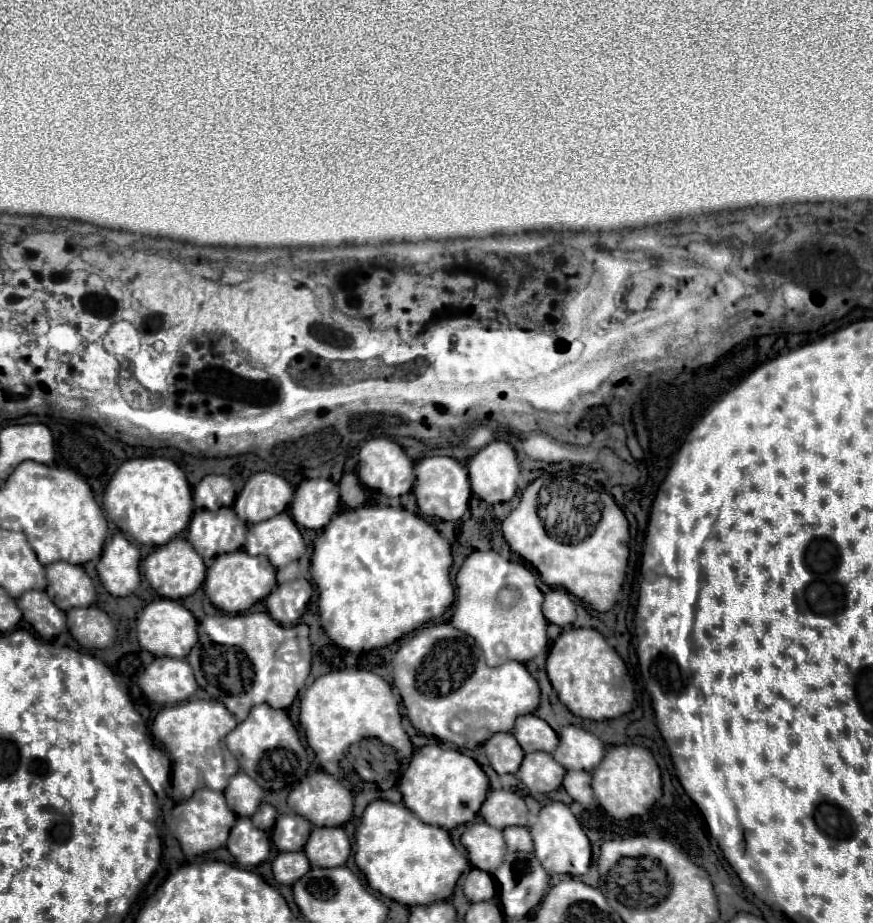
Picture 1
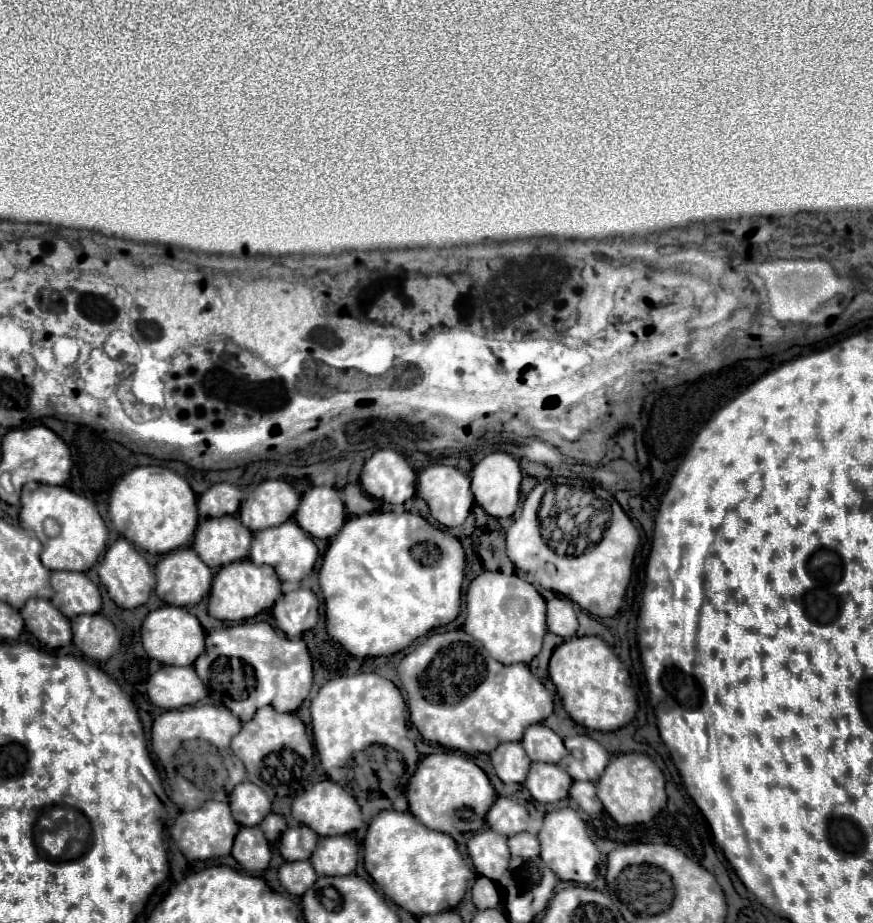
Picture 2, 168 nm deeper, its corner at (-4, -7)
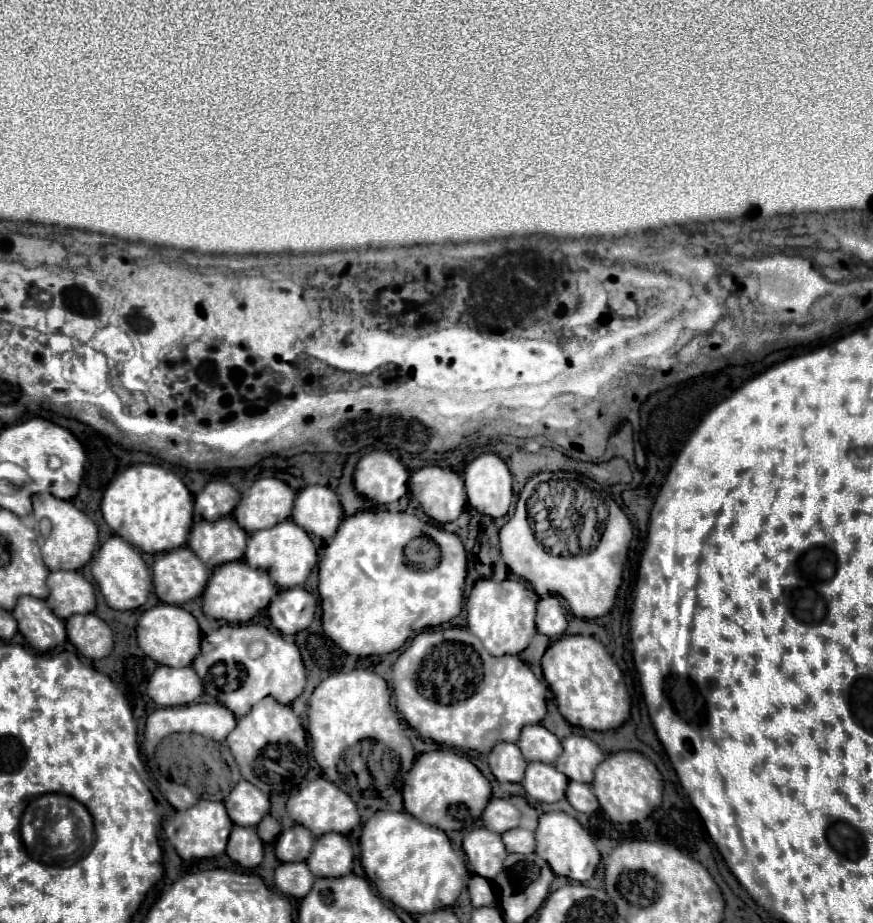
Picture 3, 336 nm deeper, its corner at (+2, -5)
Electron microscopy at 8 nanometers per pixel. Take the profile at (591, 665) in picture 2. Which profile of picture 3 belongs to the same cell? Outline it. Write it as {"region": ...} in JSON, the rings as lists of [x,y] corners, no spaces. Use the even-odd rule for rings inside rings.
{"region":[[[565,635],[543,655],[543,675],[557,699],[561,715],[589,731],[609,731],[623,725],[630,716],[631,701],[621,669],[605,645],[585,635]]]}

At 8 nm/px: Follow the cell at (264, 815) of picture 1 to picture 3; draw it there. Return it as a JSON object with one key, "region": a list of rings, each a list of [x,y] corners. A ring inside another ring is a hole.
{"region":[[[265,815],[265,817],[261,819],[261,823],[257,825],[257,835],[259,835],[261,841],[265,841],[265,843],[273,843],[279,833],[281,833],[281,825],[279,825],[271,815]]]}

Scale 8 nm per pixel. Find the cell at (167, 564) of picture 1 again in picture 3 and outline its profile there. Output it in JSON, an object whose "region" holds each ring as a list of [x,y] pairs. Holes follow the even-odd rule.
{"region":[[[189,547],[161,553],[151,569],[157,597],[171,605],[183,605],[199,597],[209,579],[207,565],[201,565]]]}

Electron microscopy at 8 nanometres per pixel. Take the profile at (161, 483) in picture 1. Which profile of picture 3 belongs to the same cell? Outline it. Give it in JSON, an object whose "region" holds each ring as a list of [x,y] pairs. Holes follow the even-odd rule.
{"region":[[[135,464],[117,473],[105,489],[101,511],[105,523],[133,547],[161,553],[183,547],[193,524],[193,495],[172,470],[157,464]]]}

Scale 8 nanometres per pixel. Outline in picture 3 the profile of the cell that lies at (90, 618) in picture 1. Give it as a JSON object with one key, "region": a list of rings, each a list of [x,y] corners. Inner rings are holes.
{"region":[[[95,613],[69,617],[67,639],[87,659],[103,659],[113,649],[113,633],[109,625]]]}

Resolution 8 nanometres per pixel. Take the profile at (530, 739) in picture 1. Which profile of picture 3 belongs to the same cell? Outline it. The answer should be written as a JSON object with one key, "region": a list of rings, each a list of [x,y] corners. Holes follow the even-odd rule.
{"region":[[[543,725],[523,727],[517,745],[527,761],[553,763],[561,755],[561,741]]]}

